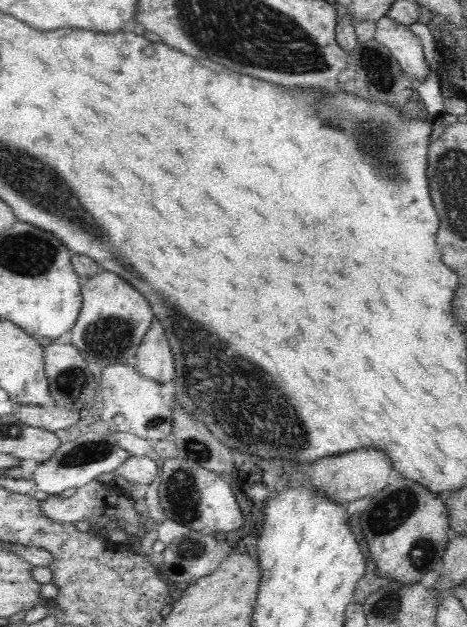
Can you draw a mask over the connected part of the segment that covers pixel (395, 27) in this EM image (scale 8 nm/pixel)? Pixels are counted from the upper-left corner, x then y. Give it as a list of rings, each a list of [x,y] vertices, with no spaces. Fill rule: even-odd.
[[[381,17],[375,21],[374,39],[386,46],[402,70],[419,82],[428,71],[421,39],[409,31],[409,26]]]

